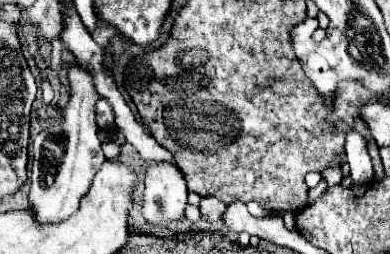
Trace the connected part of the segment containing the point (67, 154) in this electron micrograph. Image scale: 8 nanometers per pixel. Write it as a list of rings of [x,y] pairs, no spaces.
[[[72,66],[68,68],[68,78],[72,86],[72,98],[64,110],[64,118],[54,128],[42,130],[34,138],[34,164],[28,198],[32,212],[40,222],[62,222],[70,218],[76,212],[80,198],[88,192],[94,174],[106,160],[94,120],[94,104],[98,94],[94,90],[92,76],[84,68]]]

